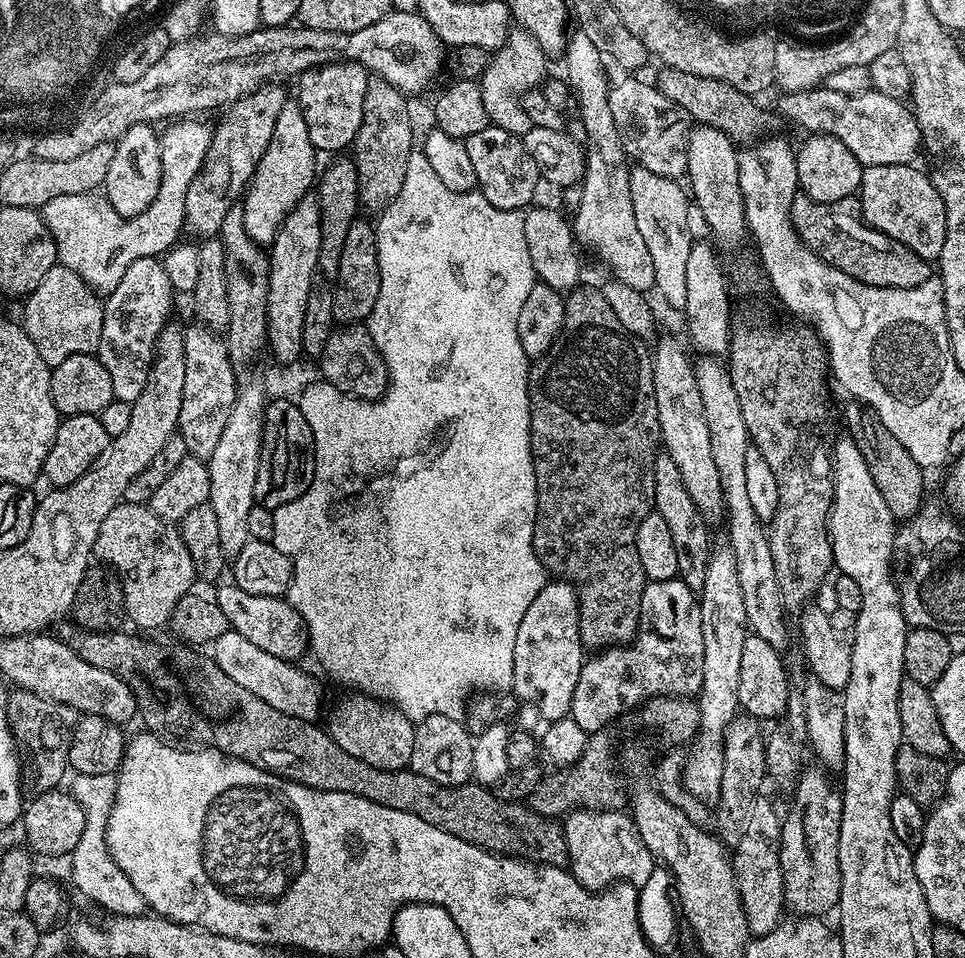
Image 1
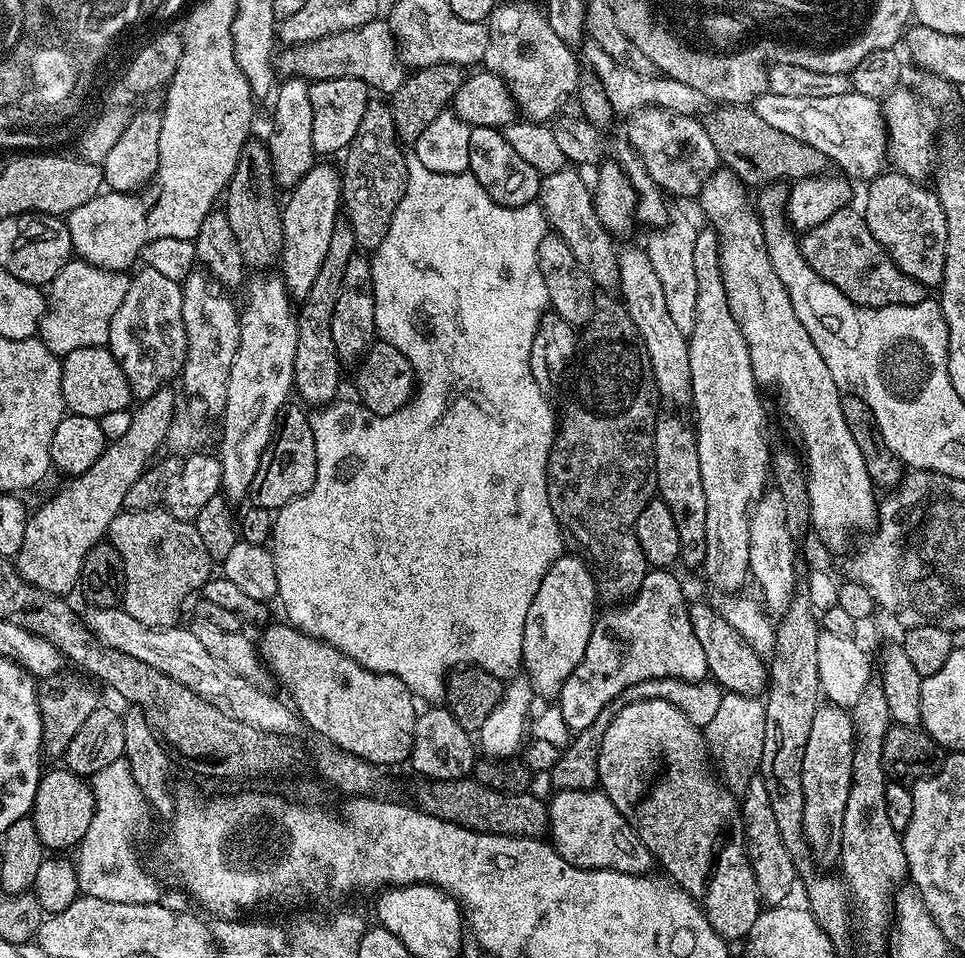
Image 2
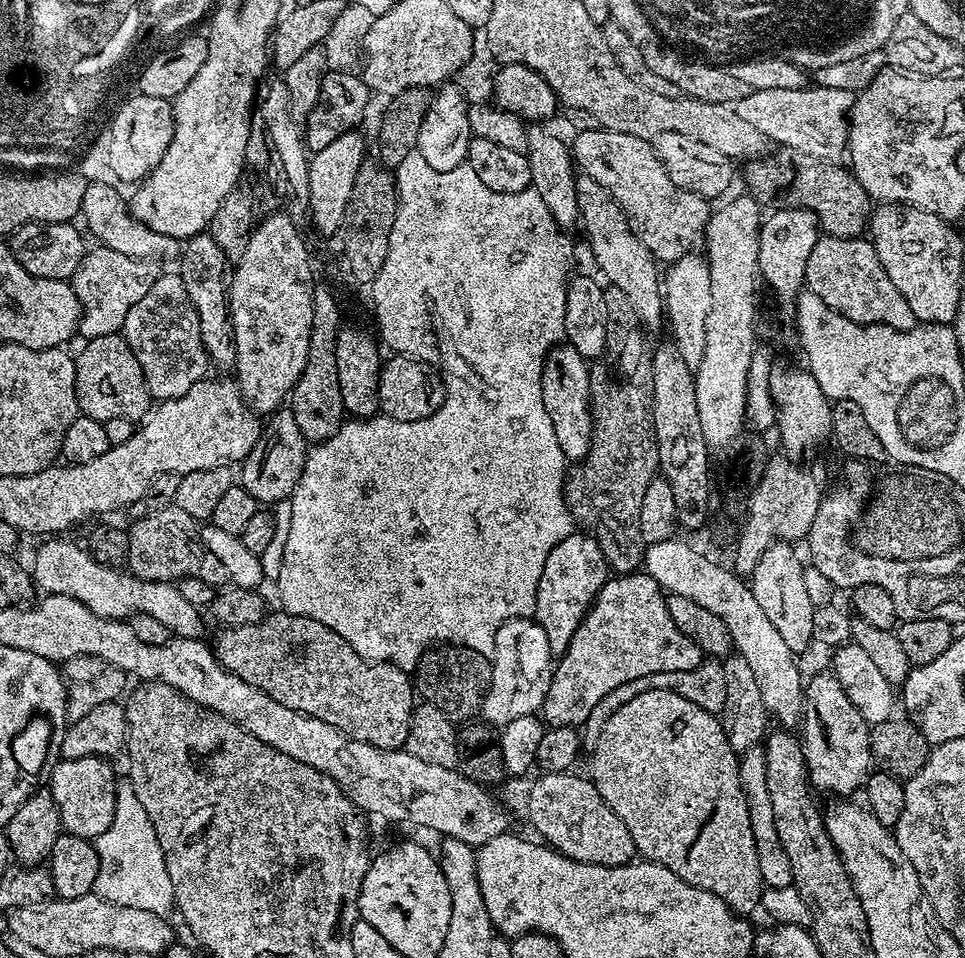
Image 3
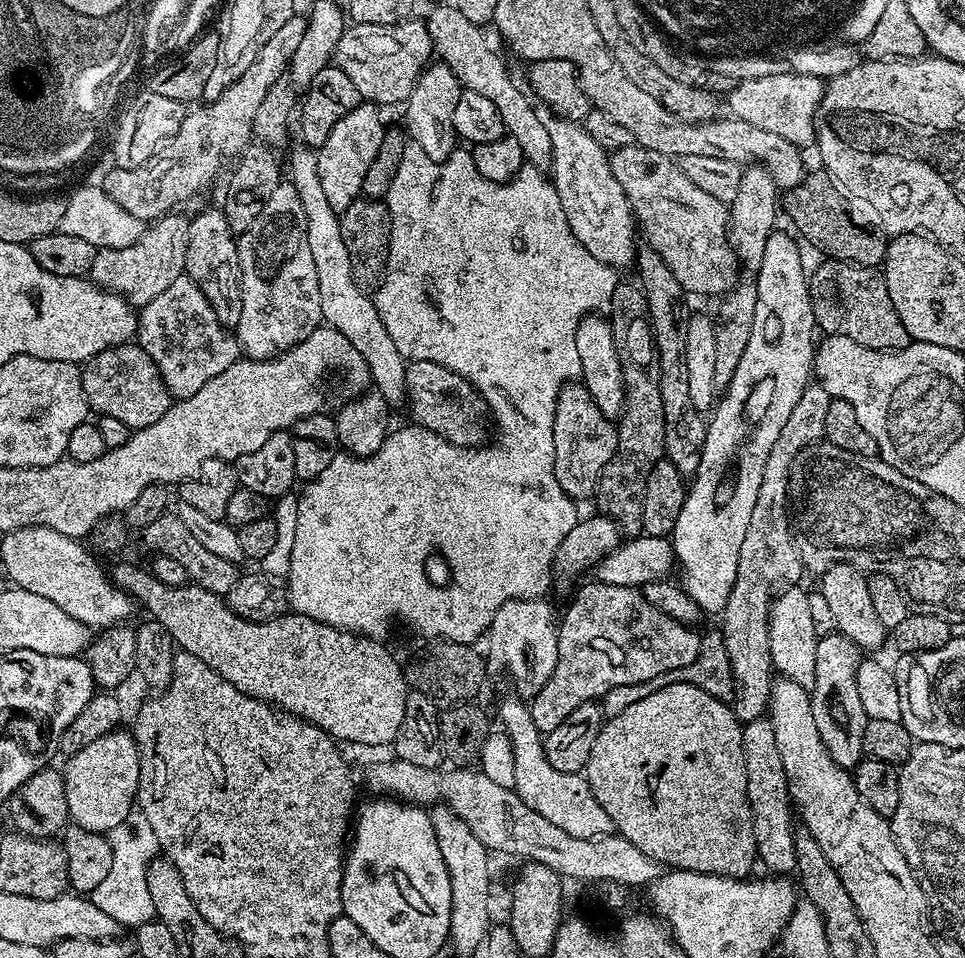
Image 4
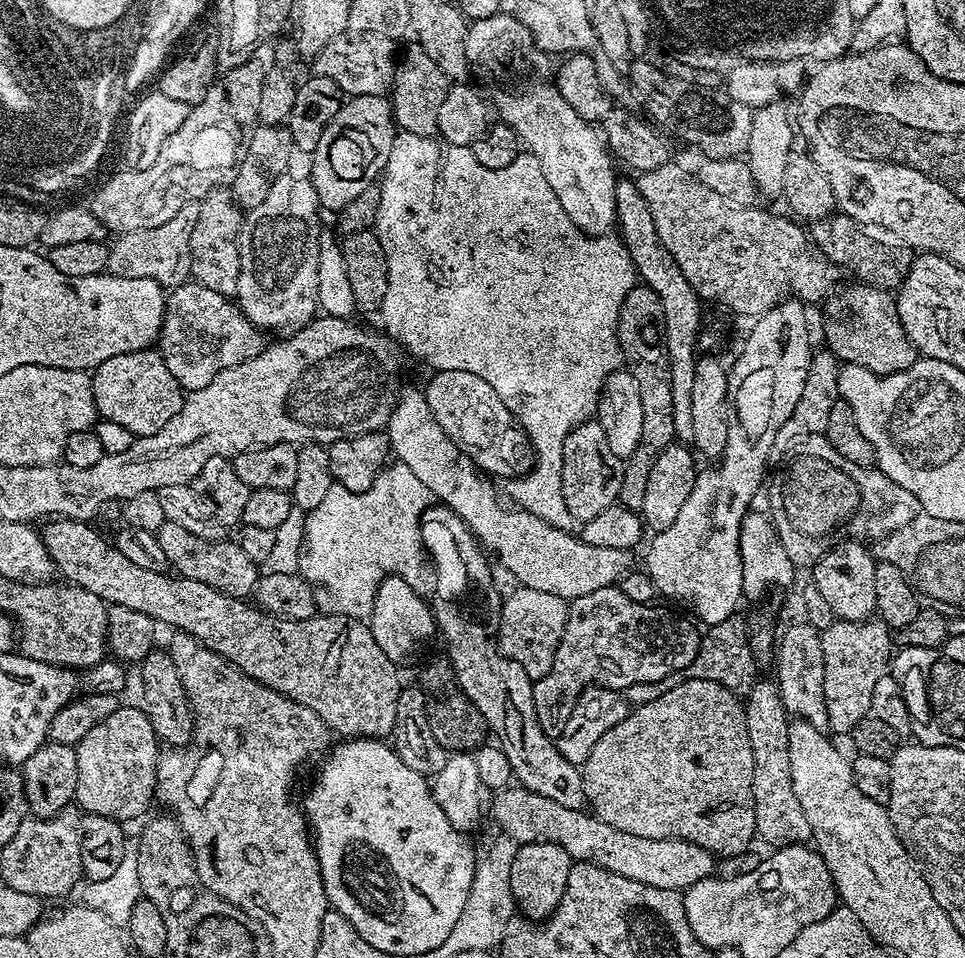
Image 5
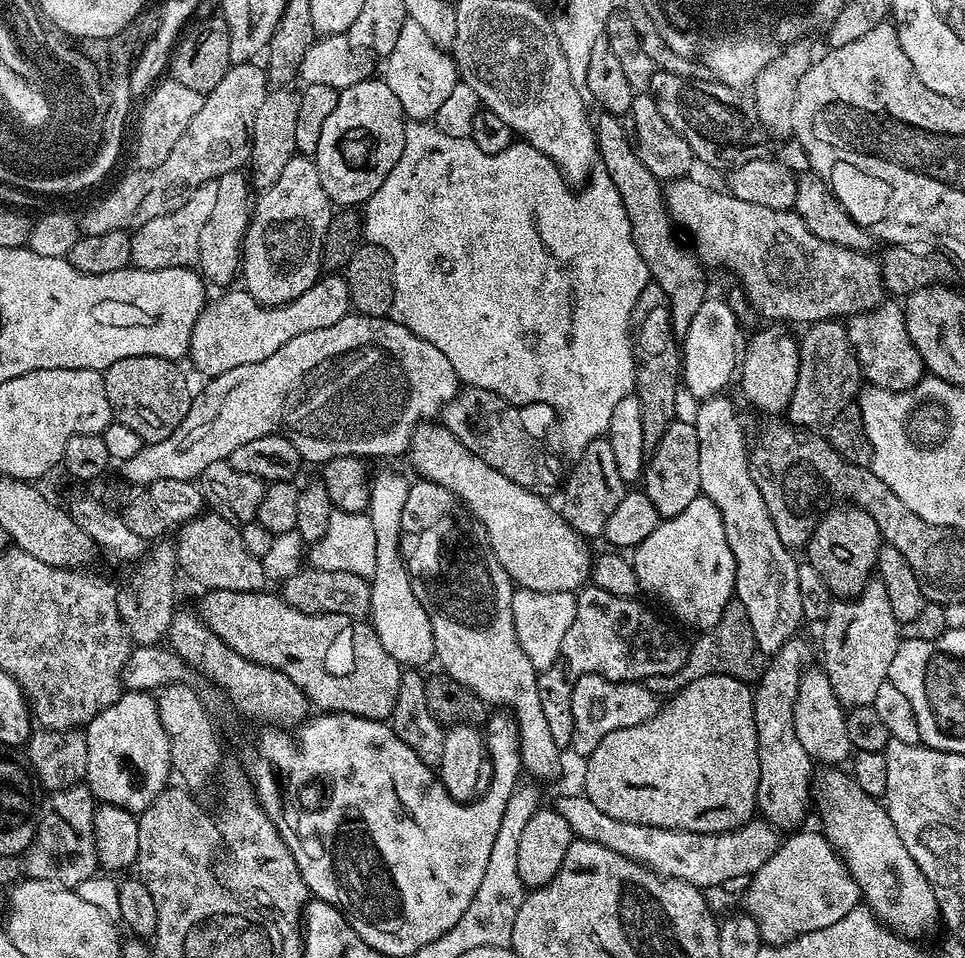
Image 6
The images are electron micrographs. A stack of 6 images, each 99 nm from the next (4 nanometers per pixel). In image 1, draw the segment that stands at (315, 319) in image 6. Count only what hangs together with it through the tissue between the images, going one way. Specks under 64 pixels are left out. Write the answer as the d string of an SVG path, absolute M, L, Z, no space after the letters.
M157 257L138 258L138 262L130 262L126 274L122 274L122 282L114 286L112 292L107 293L104 303L104 317L102 318L102 338L98 342L95 355L100 357L102 366L110 373L110 382L114 385L115 399L132 404L142 394L148 381L148 371L152 369L152 358L156 351L156 339L166 325L170 323L168 316L172 312L174 293L170 286L170 278L166 278L163 263Z

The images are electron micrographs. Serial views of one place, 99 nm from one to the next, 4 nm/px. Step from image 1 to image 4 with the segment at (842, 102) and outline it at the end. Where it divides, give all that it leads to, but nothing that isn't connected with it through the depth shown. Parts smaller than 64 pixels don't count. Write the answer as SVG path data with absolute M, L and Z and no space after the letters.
M784 70L780 74L771 74L766 78L752 78L739 81L736 88L728 96L728 104L732 107L731 115L742 122L750 122L750 126L758 126L758 130L770 130L770 134L779 134L786 142L794 142L797 146L811 145L816 139L816 111L824 97L825 81L808 74L798 74Z

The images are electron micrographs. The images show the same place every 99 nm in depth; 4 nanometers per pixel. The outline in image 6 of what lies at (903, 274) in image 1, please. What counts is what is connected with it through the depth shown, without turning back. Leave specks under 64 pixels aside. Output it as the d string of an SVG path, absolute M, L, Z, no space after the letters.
M882 302L868 312L847 317L848 341L860 363L863 379L871 387L901 392L910 390L918 381L924 379L926 369L924 359L910 342L903 307L899 303L888 303Z

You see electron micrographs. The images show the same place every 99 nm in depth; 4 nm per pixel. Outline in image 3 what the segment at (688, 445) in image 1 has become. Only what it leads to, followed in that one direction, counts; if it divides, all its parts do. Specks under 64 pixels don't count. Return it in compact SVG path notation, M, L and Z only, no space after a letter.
M583 174L577 175L576 193L578 194L578 206L580 207L579 223L584 224L584 236L588 239L588 248L592 251L592 260L600 267L599 275L611 287L622 290L626 298L634 306L634 314L638 314L641 325L645 329L663 329L666 324L664 310L664 293L662 291L662 272L658 267L658 261L638 242L638 234L628 221L628 215L624 209L618 206L618 202L612 199L611 194L598 186L594 178Z

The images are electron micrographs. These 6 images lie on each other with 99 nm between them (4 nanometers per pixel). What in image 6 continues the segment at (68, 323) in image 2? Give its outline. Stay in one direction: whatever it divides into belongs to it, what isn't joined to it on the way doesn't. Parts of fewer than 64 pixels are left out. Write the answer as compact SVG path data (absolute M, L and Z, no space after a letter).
M208 180L198 186L170 214L150 218L141 228L131 233L130 254L132 264L146 270L166 270L167 268L187 268L196 264L198 258L198 238L208 215L214 211L218 195L216 181Z

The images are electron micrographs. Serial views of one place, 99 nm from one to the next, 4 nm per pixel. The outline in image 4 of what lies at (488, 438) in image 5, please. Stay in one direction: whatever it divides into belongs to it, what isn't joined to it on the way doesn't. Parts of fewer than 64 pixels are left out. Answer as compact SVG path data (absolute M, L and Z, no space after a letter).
M416 358L411 361L406 370L404 391L406 393L406 408L412 411L412 416L419 427L428 432L443 436L450 444L458 444L463 448L474 448L485 443L490 428L490 413L488 405L480 396L478 389L472 383L453 372L447 363L431 358Z

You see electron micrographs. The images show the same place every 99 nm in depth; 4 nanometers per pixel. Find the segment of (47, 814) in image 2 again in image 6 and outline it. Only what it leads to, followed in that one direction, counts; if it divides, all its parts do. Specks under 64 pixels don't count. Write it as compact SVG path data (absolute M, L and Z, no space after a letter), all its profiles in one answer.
M125 691L114 706L106 706L98 718L91 720L83 733L86 738L86 787L101 804L122 806L137 814L144 812L169 783L168 776L172 772L170 742L166 730L162 730L162 718L158 718L156 696L152 692Z

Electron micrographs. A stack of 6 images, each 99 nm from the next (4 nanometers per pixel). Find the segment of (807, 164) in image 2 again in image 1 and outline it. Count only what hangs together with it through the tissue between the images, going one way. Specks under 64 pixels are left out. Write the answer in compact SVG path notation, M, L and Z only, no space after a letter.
M661 67L654 77L654 83L662 95L677 104L697 125L722 130L737 146L752 146L765 139L772 128L772 116L756 105L757 101L745 92L734 90L726 82L712 78L698 78L696 74L686 74L673 68Z

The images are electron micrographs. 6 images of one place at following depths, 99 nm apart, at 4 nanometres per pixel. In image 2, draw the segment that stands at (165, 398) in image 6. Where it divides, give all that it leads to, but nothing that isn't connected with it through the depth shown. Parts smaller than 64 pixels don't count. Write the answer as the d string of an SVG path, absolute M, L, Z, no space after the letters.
M107 346L103 348L79 348L62 360L62 398L71 415L99 420L114 410L129 410L134 397L130 382L122 372L122 366Z

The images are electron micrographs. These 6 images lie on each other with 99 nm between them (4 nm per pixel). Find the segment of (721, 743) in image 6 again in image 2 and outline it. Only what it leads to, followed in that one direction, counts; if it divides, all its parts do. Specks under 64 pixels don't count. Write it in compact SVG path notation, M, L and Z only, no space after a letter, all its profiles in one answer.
M639 700L628 704L614 722L610 722L602 738L598 784L610 802L618 806L626 822L630 822L638 838L642 838L653 861L665 868L663 871L673 884L696 900L718 935L729 942L743 941L761 914L762 901L756 890L754 870L748 861L748 850L744 847L741 805L714 775L702 729L690 722L676 704L661 700Z

